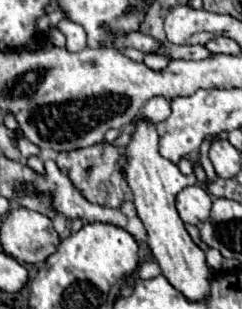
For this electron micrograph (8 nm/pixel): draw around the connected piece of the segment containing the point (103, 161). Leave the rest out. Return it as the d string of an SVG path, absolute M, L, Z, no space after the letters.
M102 141L94 147L84 147L84 149L78 149L78 151L58 153L56 165L60 167L62 173L66 173L70 177L72 185L90 203L96 203L96 205L102 205L102 207L120 207L126 199L126 193L124 193L124 177L122 177L120 167L118 167L118 157L120 157L120 149Z

